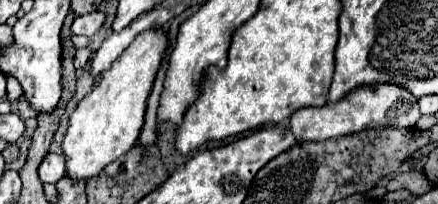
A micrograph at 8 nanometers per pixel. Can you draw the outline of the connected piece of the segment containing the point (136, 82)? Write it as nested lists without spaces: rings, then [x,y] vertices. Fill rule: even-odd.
[[[149,30],[141,34],[115,62],[113,66],[97,78],[91,92],[77,104],[75,112],[69,118],[69,128],[63,138],[63,156],[65,168],[71,180],[95,178],[101,170],[117,160],[121,154],[127,154],[139,138],[147,98],[159,70],[159,64],[165,56],[167,38],[161,30]]]

